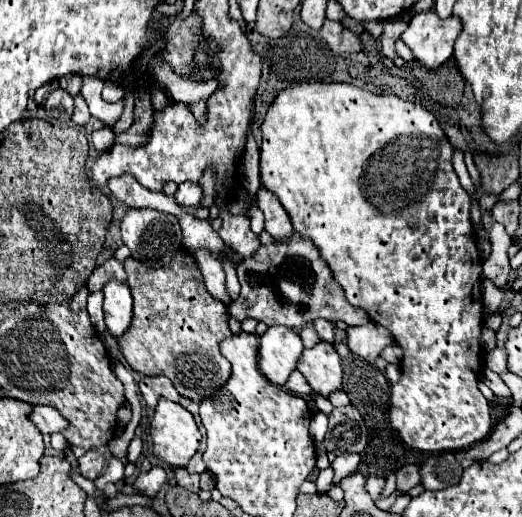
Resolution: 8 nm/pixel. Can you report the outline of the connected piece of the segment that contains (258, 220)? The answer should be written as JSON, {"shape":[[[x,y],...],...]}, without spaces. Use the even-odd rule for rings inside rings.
{"shape":[[[254,205],[250,211],[248,211],[248,217],[250,217],[250,229],[254,235],[260,235],[262,229],[264,229],[264,215],[262,211]]]}

